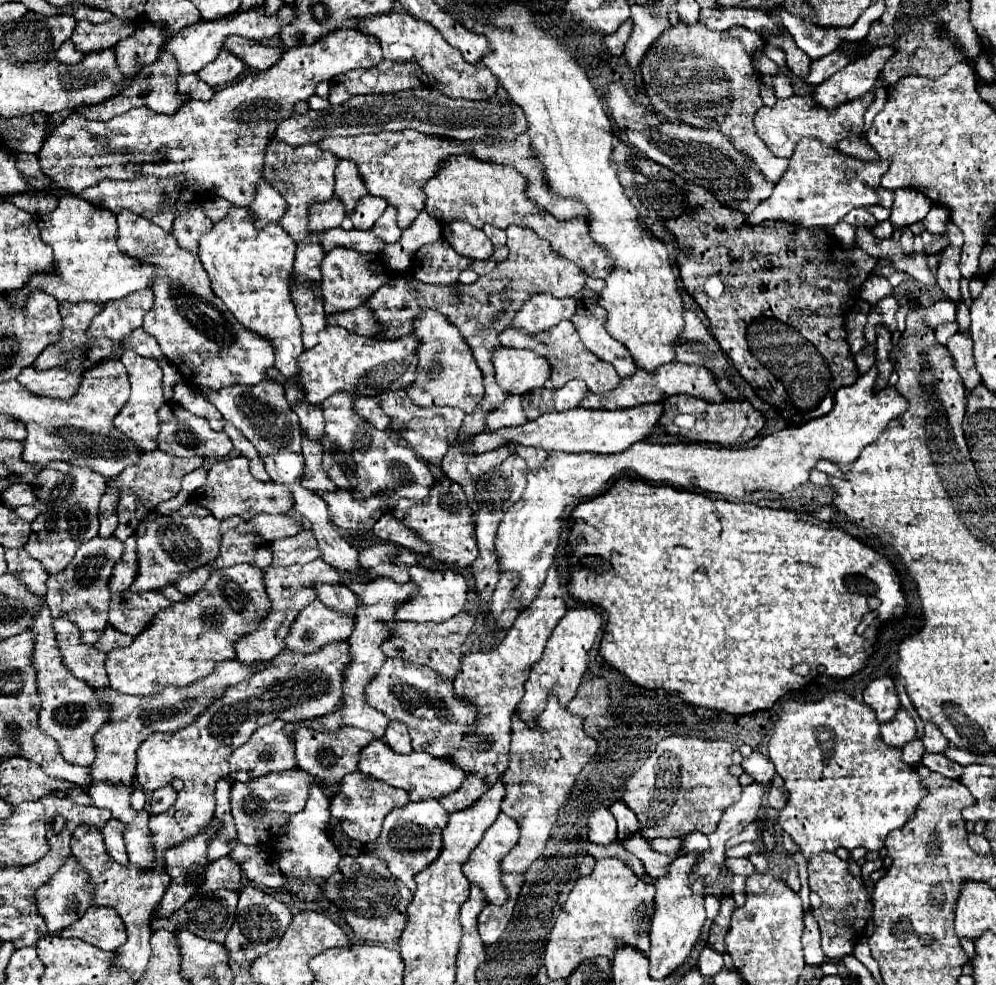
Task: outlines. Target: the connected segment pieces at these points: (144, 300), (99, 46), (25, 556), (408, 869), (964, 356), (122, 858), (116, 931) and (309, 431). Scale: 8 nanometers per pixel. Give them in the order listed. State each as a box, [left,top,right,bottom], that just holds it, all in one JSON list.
[[86,289,154,341],[72,17,138,53],[6,549,48,599],[364,801,448,891],[946,333,980,391],[102,819,128,865],[60,905,126,951],[286,385,326,443]]

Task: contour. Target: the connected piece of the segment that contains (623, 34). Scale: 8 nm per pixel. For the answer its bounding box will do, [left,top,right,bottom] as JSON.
[604,19,630,57]

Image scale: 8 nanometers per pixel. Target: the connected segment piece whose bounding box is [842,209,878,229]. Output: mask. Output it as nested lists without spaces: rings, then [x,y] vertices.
[[[852,209],[852,213],[846,215],[842,221],[850,223],[850,225],[864,225],[864,227],[868,227],[868,229],[872,229],[872,227],[878,223],[866,209]]]

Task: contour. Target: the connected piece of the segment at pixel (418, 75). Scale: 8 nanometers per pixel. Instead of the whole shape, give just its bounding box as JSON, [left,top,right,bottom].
[330,61,422,105]

